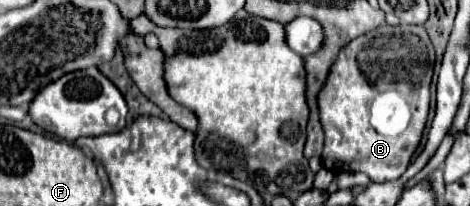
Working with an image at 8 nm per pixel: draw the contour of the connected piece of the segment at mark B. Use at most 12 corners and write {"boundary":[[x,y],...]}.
{"boundary":[[423,26],[351,40],[317,96],[323,166],[407,170],[435,52]]}

